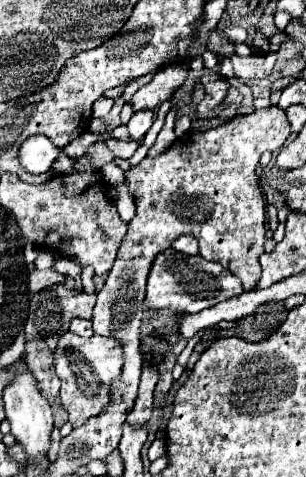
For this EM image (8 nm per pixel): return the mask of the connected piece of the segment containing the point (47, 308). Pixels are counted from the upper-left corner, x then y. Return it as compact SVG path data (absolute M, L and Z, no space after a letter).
M53 285L49 289L35 293L29 303L29 317L27 317L27 325L25 325L25 361L29 365L29 371L39 379L43 397L49 399L49 405L53 409L53 417L55 417L55 427L61 427L67 423L67 411L59 403L61 381L55 375L53 359L51 359L51 351L55 351L55 335L59 335L59 331L69 331L69 325L75 317L91 319L95 299L97 299L97 295L87 295L83 291L67 289L63 285Z

